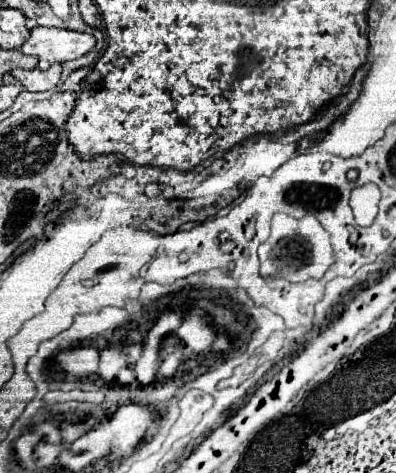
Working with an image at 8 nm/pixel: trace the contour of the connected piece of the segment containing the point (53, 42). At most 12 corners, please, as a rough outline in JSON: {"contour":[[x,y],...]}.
{"contour":[[65,28],[31,30],[27,56],[63,64],[85,56],[95,38]]}

